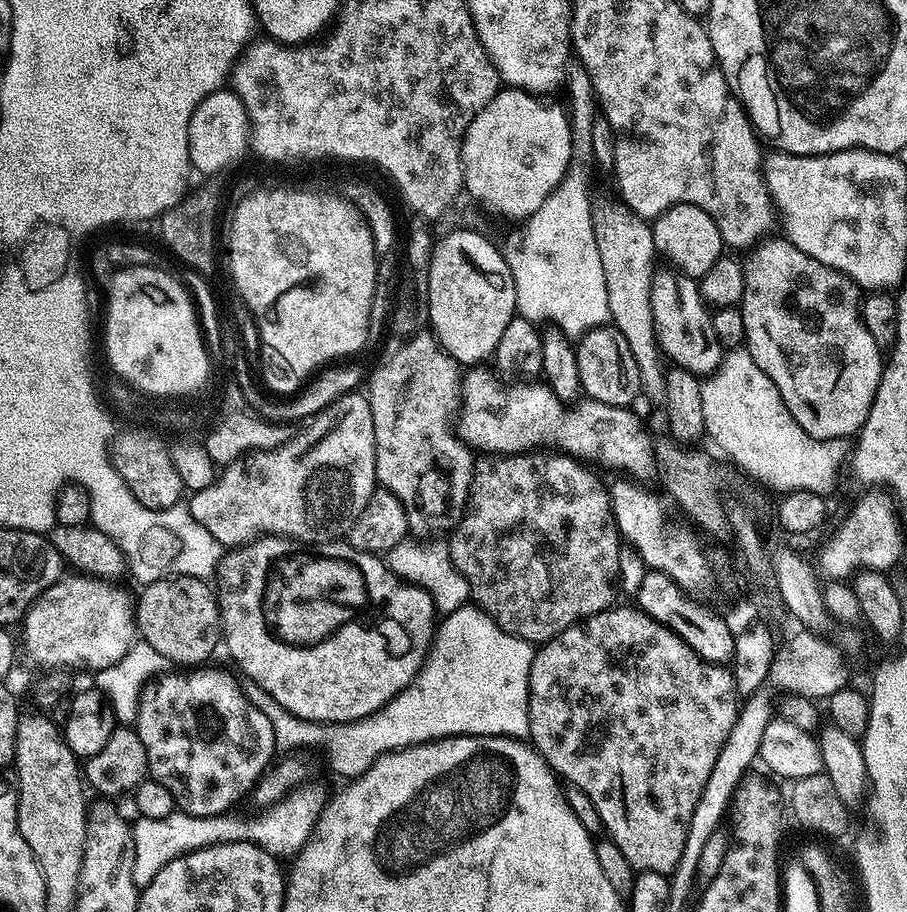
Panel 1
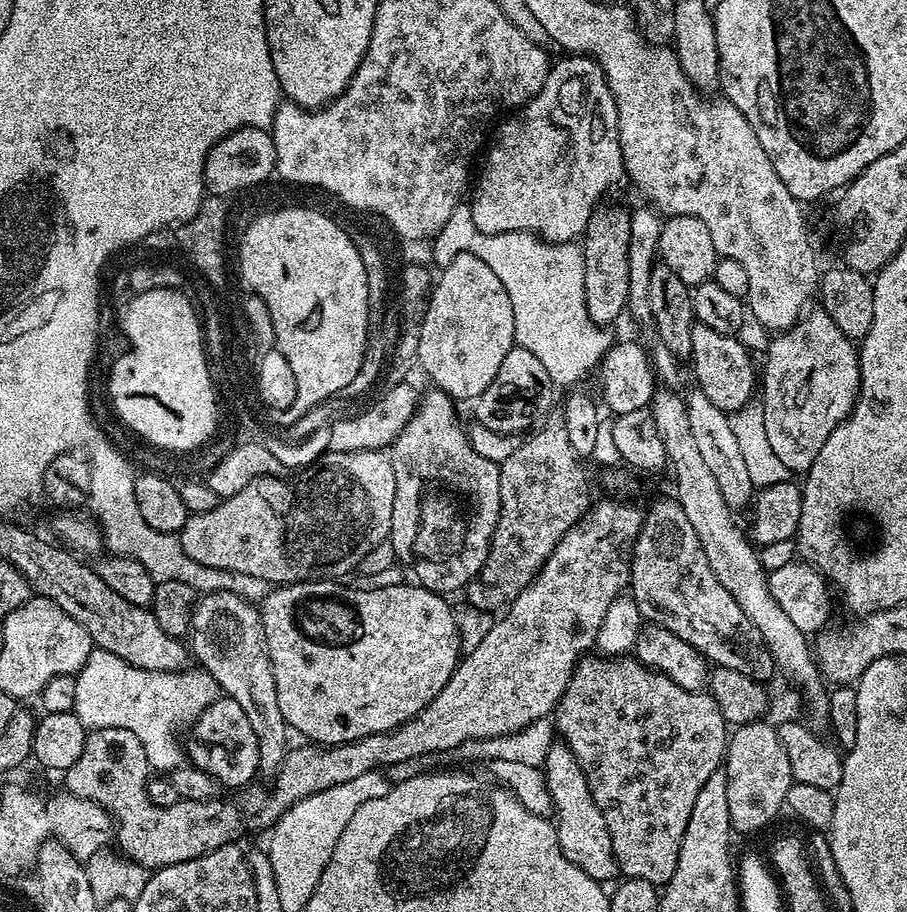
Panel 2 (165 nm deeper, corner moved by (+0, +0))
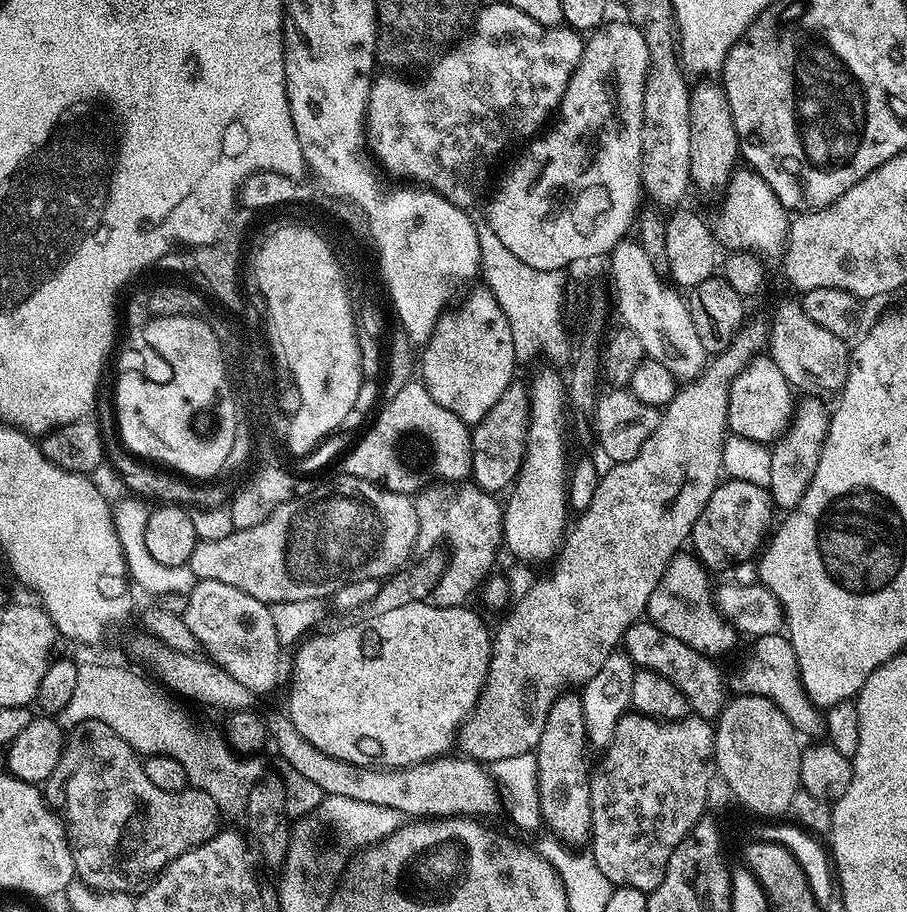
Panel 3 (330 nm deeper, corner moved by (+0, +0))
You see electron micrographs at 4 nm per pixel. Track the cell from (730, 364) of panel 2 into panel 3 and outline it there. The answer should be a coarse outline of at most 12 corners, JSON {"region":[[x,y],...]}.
{"region":[[760,354],[730,388],[728,432],[771,445],[794,417],[786,374]]}

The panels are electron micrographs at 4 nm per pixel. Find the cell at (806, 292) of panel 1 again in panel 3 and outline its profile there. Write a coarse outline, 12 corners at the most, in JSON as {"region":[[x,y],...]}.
{"region":[[797,405],[775,441],[768,491],[777,509],[802,502],[818,470],[829,409]]}

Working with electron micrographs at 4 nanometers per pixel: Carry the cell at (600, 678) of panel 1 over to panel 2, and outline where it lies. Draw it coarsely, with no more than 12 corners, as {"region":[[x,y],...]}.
{"region":[[635,658],[555,706],[625,877],[667,884],[730,725]]}

